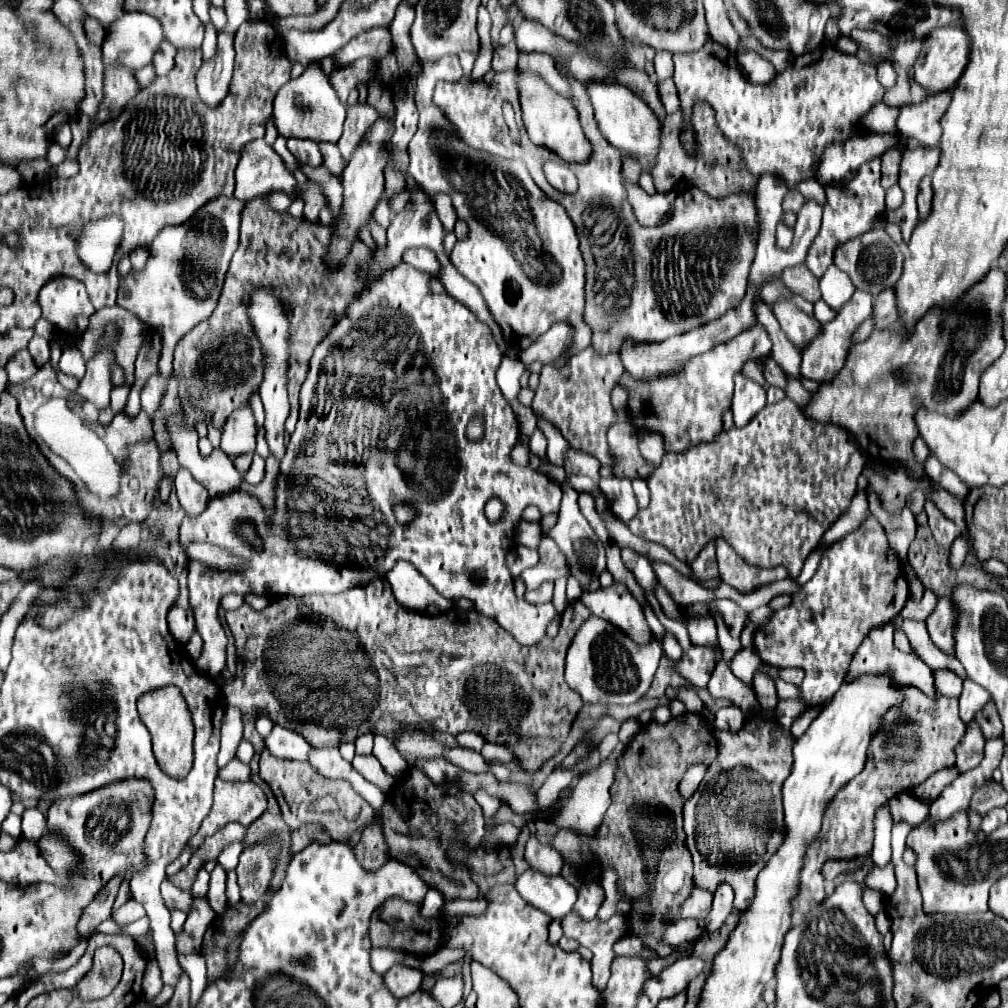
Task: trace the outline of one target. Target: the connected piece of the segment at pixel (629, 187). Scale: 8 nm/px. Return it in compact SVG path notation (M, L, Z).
M622 178L622 184L628 192L628 202L634 208L634 214L642 226L658 226L660 220L668 214L674 204L672 192L654 192L648 194L642 186Z

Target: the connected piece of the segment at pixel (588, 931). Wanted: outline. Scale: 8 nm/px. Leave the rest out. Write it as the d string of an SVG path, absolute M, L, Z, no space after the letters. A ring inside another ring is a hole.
M574 914L564 916L562 920L562 928L564 928L564 936L580 942L582 946L586 946L588 950L592 950L594 958L590 962L592 966L592 984L596 990L604 990L610 978L610 964L614 960L614 942L618 938L622 938L622 932L628 930L626 922L618 922L618 920L582 920Z

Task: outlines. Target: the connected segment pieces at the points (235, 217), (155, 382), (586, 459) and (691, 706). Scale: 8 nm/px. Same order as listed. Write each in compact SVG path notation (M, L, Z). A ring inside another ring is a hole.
M220 196L204 204L194 214L192 228L190 228L190 220L184 224L164 226L148 248L150 260L146 268L140 274L128 274L126 280L120 282L118 304L134 312L150 328L152 326L158 328L162 334L162 356L160 356L158 368L160 368L160 374L164 376L172 372L174 348L180 342L180 338L186 336L198 322L202 322L202 318L208 316L208 310L206 310L208 302L212 304L218 302L232 252L238 246L242 210L244 210L242 200ZM184 286L188 286L188 290L194 294L190 304L184 300ZM178 310L188 310L188 314L182 314Z
M154 374L146 382L146 386L142 390L142 410L146 414L152 414L158 408L158 402L160 402L160 398L164 394L164 388L166 388L166 382L164 382L164 378L160 374Z
M570 448L566 458L566 472L569 475L587 476L593 481L600 479L600 462L593 456L574 448Z
M682 686L682 690L676 692L674 696L680 698L680 700L686 704L686 710L688 710L688 712L702 712L702 706L704 706L704 704L702 704L698 692L692 690L690 686Z

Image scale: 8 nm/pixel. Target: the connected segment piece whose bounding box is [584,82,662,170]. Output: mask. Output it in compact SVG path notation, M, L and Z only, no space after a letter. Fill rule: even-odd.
M592 82L584 86L592 100L594 118L598 122L602 136L622 154L636 158L642 164L642 168L650 170L654 166L654 158L658 152L658 136L660 136L660 126L662 126L660 120L650 110L650 106L646 106L646 102L638 94L634 94L630 88L618 82L604 82L604 84Z

